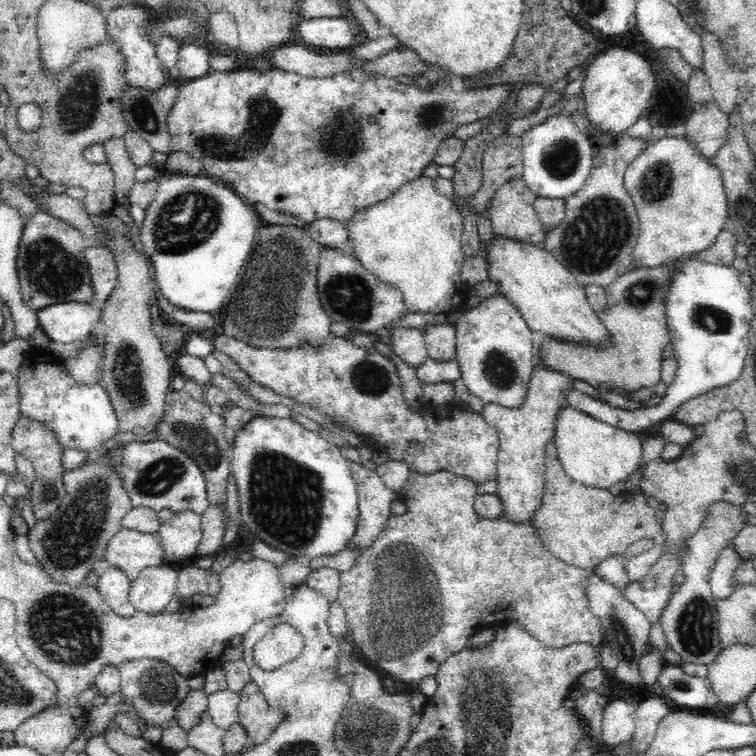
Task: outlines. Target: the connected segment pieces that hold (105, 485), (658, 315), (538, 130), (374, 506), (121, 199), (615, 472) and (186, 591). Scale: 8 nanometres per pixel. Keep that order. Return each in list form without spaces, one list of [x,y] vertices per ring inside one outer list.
[[[104,456],[96,464],[64,472],[62,482],[66,488],[66,498],[62,500],[60,508],[50,518],[36,522],[36,528],[28,532],[28,538],[30,548],[48,578],[56,584],[76,588],[86,582],[88,574],[94,570],[94,564],[104,560],[108,542],[120,534],[120,530],[124,530],[122,520],[132,510],[132,502],[128,492],[124,492],[116,470]]]
[[[730,224],[724,228],[712,246],[708,246],[704,252],[690,256],[688,260],[682,258],[680,262],[672,262],[660,268],[640,268],[636,272],[628,272],[620,278],[616,278],[608,288],[608,308],[598,314],[598,318],[604,322],[608,334],[612,336],[612,342],[602,348],[586,348],[576,346],[574,342],[558,342],[548,338],[548,342],[542,346],[542,362],[550,366],[552,370],[558,370],[562,374],[568,374],[578,380],[586,380],[588,384],[606,382],[612,386],[622,386],[624,390],[640,390],[640,388],[654,388],[660,382],[662,372],[662,354],[666,344],[670,342],[670,328],[666,320],[666,296],[668,286],[676,278],[678,270],[686,266],[688,262],[702,262],[702,264],[716,264],[724,268],[736,268],[740,262],[740,256],[736,254],[736,244],[740,240],[732,232]]]
[[[560,112],[546,118],[532,130],[522,134],[522,158],[524,158],[524,180],[528,190],[536,198],[548,200],[566,200],[572,198],[578,190],[584,188],[588,176],[592,172],[592,156],[594,156],[594,140],[572,124],[570,116],[562,116]]]
[[[350,462],[352,476],[358,484],[358,498],[360,498],[360,518],[356,536],[352,538],[350,546],[358,546],[362,552],[372,546],[372,542],[382,534],[388,516],[392,514],[392,502],[400,502],[400,494],[388,488],[382,478],[368,470],[362,464]]]
[[[108,138],[102,142],[102,148],[104,148],[104,154],[106,154],[106,160],[108,164],[112,166],[114,170],[114,186],[116,186],[116,198],[118,198],[118,206],[126,204],[128,200],[128,192],[132,192],[132,186],[136,184],[134,182],[134,166],[130,164],[130,158],[128,158],[128,150],[126,150],[126,140],[124,138]]]
[[[564,408],[556,418],[556,448],[566,474],[588,488],[610,490],[618,482],[626,482],[642,468],[644,442],[640,434],[618,430],[586,412]]]
[[[192,566],[186,570],[180,570],[178,574],[178,598],[190,600],[194,594],[202,594],[202,596],[212,596],[214,600],[220,594],[220,576],[218,578],[210,578],[208,576],[210,570],[194,570]]]

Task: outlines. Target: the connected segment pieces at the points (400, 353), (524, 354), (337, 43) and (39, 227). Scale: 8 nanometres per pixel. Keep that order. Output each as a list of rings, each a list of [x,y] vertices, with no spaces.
[[[396,328],[390,332],[390,342],[390,350],[412,368],[428,360],[426,336],[418,328]]]
[[[492,296],[476,308],[462,310],[452,318],[456,328],[456,362],[460,366],[460,380],[466,388],[482,398],[484,404],[500,404],[516,408],[524,402],[526,386],[532,376],[532,328],[522,312],[506,298]]]
[[[314,18],[298,24],[300,38],[310,48],[332,48],[332,50],[350,50],[356,34],[348,20],[344,18]]]
[[[36,212],[28,216],[16,256],[16,272],[24,304],[28,304],[34,312],[66,302],[92,304],[94,286],[86,262],[86,246],[88,240],[72,224],[50,216],[48,212]]]

